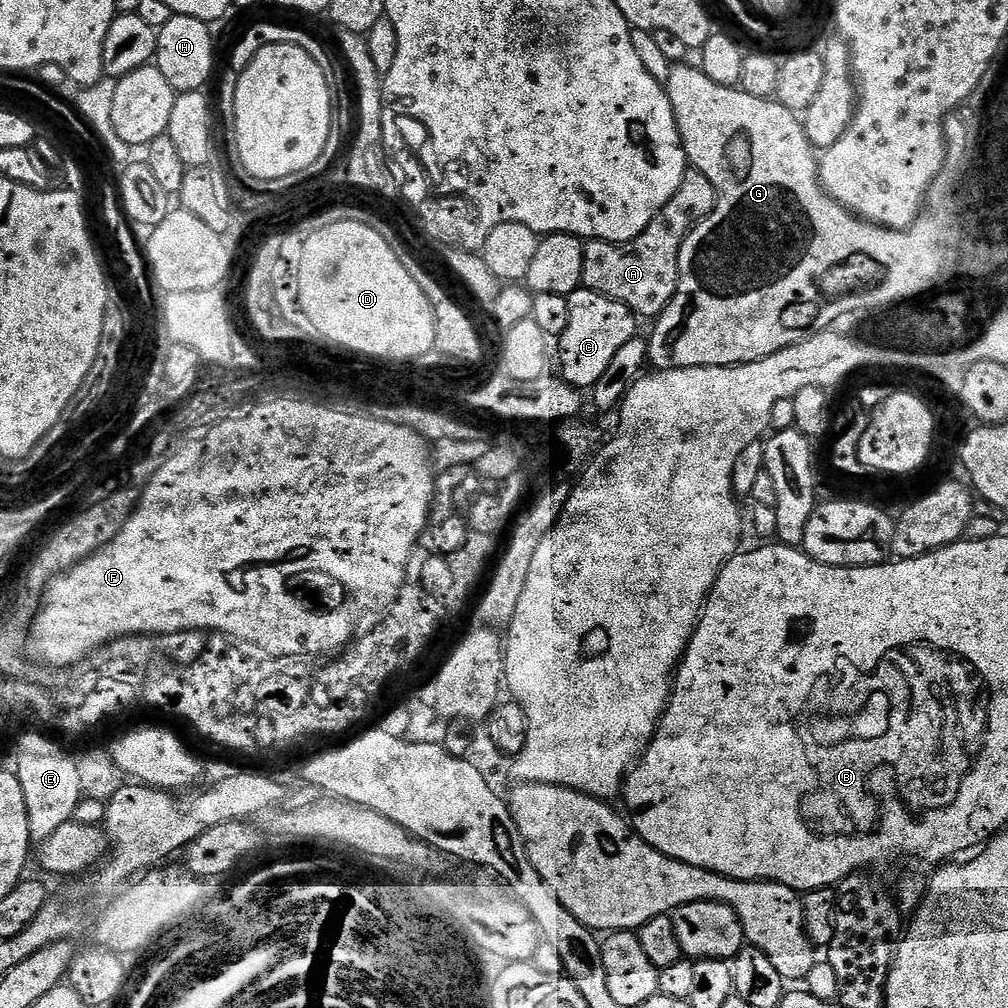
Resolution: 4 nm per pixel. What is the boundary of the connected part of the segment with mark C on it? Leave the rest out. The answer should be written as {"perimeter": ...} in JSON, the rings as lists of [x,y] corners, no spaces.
{"perimeter":[[[589,288],[574,289],[568,297],[570,306],[570,323],[566,330],[558,337],[560,344],[559,375],[565,383],[571,384],[579,390],[591,390],[596,387],[598,378],[606,374],[606,366],[614,362],[614,354],[626,346],[637,335],[637,317],[622,302],[611,300],[592,292]]]}

